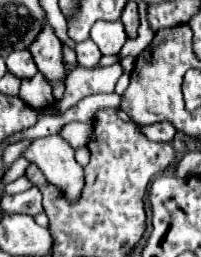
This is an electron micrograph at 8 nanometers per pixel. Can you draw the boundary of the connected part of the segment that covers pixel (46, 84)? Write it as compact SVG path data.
M42 72L32 78L24 78L20 84L19 97L33 108L41 108L54 102L54 86Z

